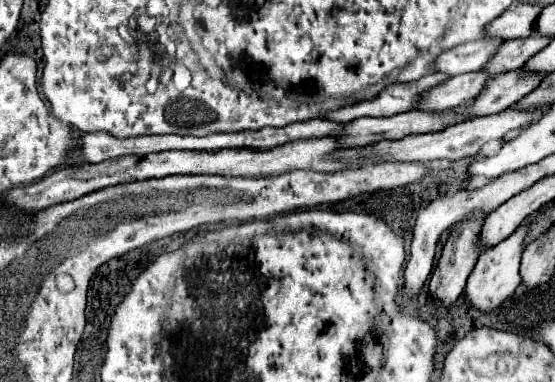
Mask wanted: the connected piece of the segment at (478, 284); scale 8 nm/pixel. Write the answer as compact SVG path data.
M522 223L510 237L500 241L498 245L492 245L492 249L484 249L476 261L476 267L472 269L468 283L466 283L466 297L470 303L482 311L490 311L498 307L504 299L508 299L514 289L522 283L520 277L520 257L524 251L524 237L528 235L528 223Z

